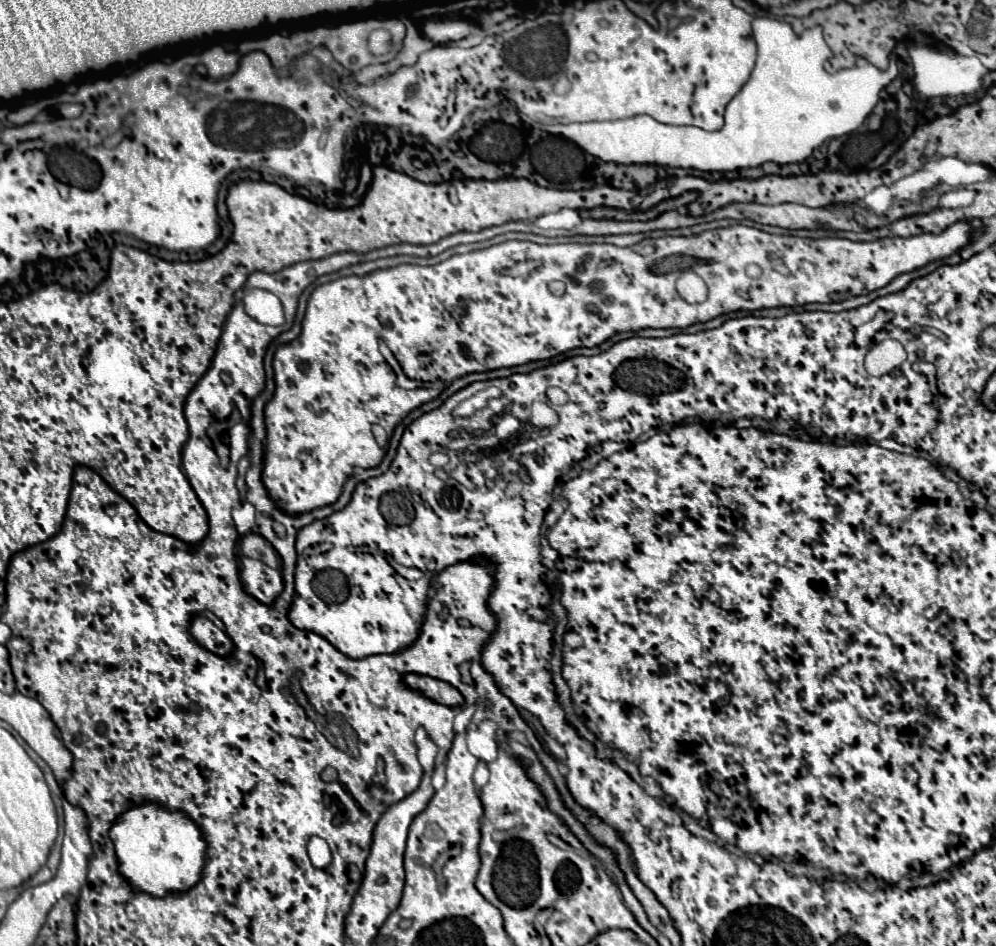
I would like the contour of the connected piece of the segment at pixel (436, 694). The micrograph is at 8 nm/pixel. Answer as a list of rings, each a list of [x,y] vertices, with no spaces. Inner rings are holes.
[[[407,673],[403,677],[403,683],[409,689],[419,691],[423,697],[427,697],[435,703],[441,703],[441,705],[447,705],[447,707],[465,705],[463,695],[453,685],[449,685],[447,681],[439,681],[439,679],[433,679],[429,675],[419,675],[419,673]]]

